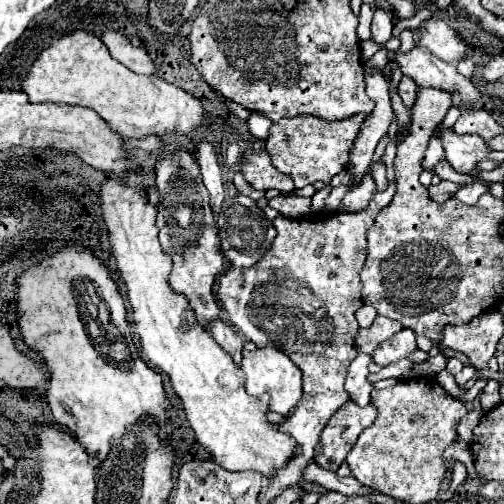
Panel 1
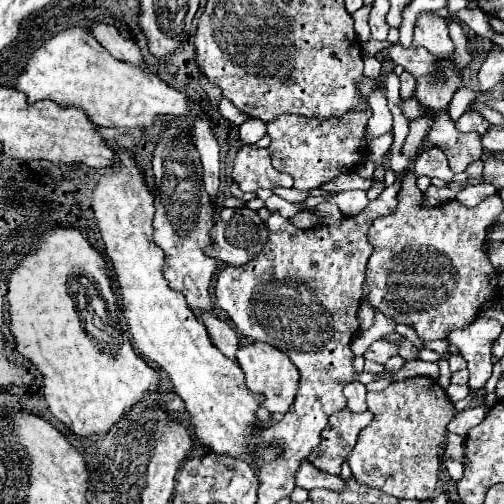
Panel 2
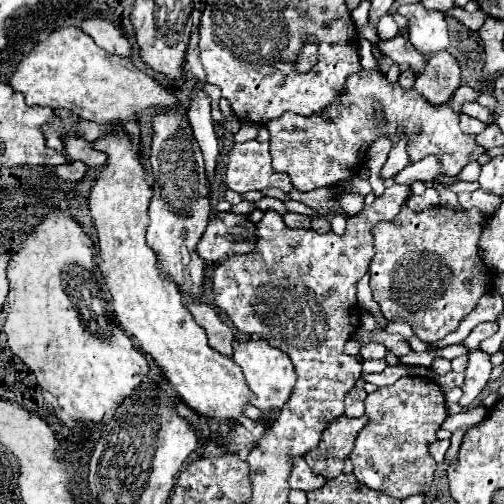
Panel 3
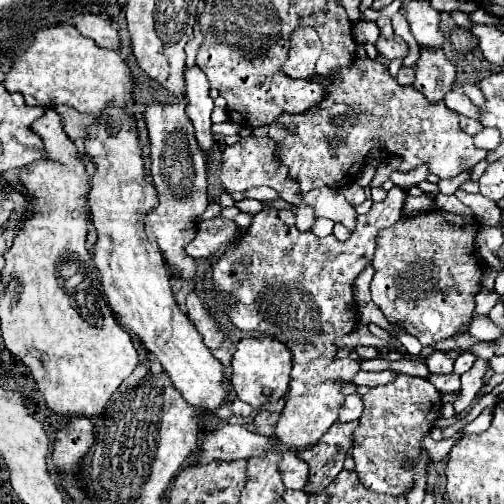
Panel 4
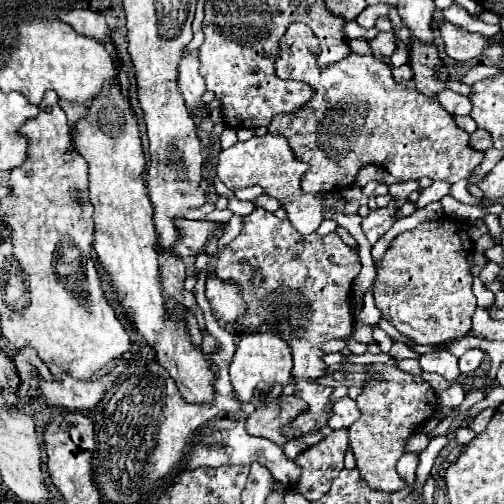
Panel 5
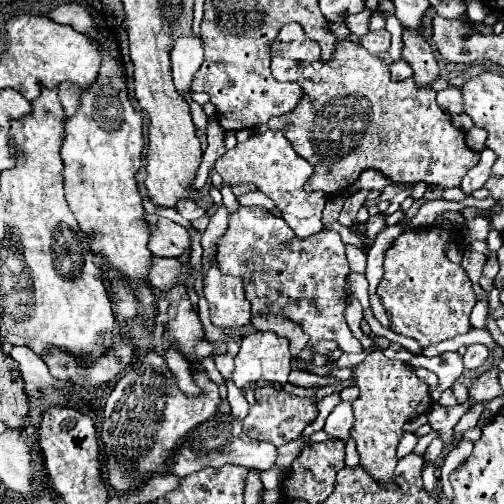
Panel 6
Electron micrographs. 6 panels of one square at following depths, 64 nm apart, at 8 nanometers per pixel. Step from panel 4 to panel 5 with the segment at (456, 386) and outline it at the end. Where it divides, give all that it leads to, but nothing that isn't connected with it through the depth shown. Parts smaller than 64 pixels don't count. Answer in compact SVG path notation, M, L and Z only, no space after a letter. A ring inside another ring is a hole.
M422 372L422 378L432 386L432 390L438 394L442 390L446 390L450 386L450 382L446 382L440 374L428 374L428 372Z

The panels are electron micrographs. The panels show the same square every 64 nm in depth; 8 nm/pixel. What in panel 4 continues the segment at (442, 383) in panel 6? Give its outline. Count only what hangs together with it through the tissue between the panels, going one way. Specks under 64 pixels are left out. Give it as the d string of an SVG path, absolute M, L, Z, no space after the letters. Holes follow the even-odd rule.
M444 352L428 354L424 364L428 366L430 372L436 372L436 374L454 374L454 360L448 358Z

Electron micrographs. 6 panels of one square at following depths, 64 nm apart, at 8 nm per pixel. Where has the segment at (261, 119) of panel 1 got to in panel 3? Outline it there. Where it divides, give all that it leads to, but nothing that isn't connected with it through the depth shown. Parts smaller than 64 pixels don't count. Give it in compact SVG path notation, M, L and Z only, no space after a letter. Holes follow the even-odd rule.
M242 124L240 132L234 134L234 142L252 140L252 138L256 138L256 134L258 134L258 126L254 126L254 124Z

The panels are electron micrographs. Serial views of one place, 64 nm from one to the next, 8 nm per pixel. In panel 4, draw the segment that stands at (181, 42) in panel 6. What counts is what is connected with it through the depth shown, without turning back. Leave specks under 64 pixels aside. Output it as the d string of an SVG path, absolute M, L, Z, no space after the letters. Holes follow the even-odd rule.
M198 66L186 68L184 70L184 82L186 82L186 112L196 128L196 138L198 144L204 152L210 152L214 146L214 138L210 132L210 114L214 108L212 98L208 96L208 78L204 76L204 72Z

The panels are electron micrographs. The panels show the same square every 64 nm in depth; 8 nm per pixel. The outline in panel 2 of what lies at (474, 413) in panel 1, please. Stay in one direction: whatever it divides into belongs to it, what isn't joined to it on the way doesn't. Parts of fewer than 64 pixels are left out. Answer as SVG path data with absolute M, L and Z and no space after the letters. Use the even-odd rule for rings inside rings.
M478 404L478 406L466 408L466 410L458 412L458 414L450 420L450 424L448 424L446 428L448 428L448 432L454 432L454 434L460 434L460 436L466 436L468 430L470 430L472 426L476 426L476 424L488 414L488 410L490 410L490 408L488 408L486 404Z

